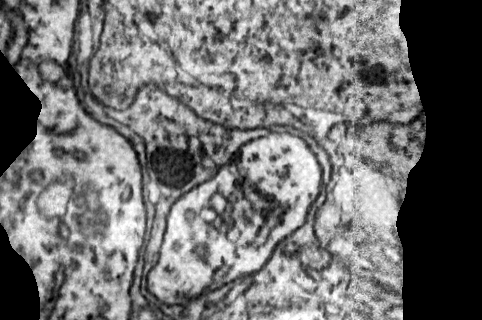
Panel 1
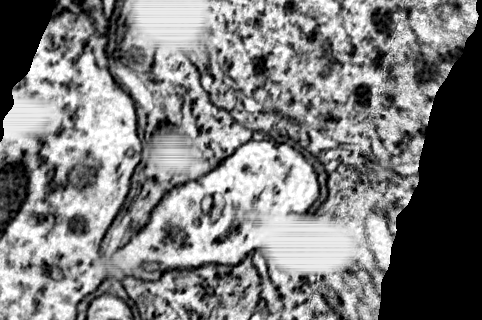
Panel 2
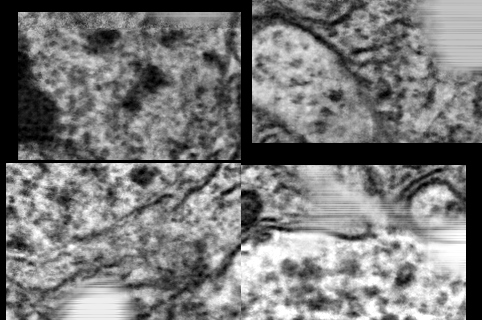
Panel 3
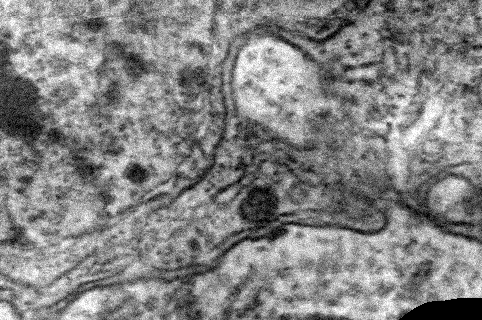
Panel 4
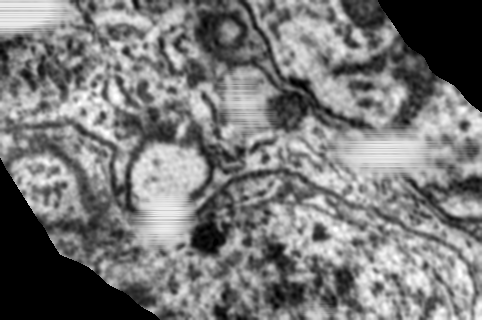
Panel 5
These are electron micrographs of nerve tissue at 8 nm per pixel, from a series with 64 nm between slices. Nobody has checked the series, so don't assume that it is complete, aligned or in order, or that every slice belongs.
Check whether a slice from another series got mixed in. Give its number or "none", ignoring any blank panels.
none

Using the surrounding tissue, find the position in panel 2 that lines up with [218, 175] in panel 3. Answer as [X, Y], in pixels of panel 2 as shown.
[208, 103]

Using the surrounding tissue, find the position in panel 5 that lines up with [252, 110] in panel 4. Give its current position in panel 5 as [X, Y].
[205, 169]

